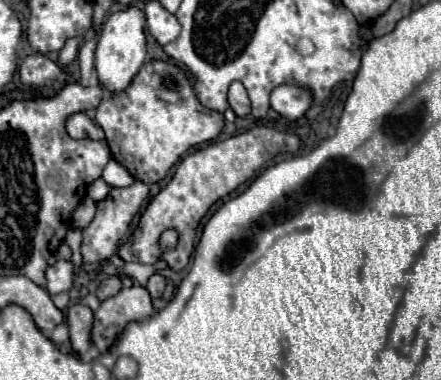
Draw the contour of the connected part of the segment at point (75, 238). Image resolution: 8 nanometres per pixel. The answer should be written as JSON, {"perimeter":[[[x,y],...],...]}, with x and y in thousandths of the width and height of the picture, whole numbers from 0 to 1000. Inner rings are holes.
{"perimeter":[[[156,603],[152,608],[152,618],[147,618],[147,639],[161,650],[161,661],[166,661],[166,676],[161,676],[161,687],[166,687],[166,697],[170,697],[170,724],[175,724],[175,713],[179,713],[179,697],[184,697],[184,608],[179,603]]]}

